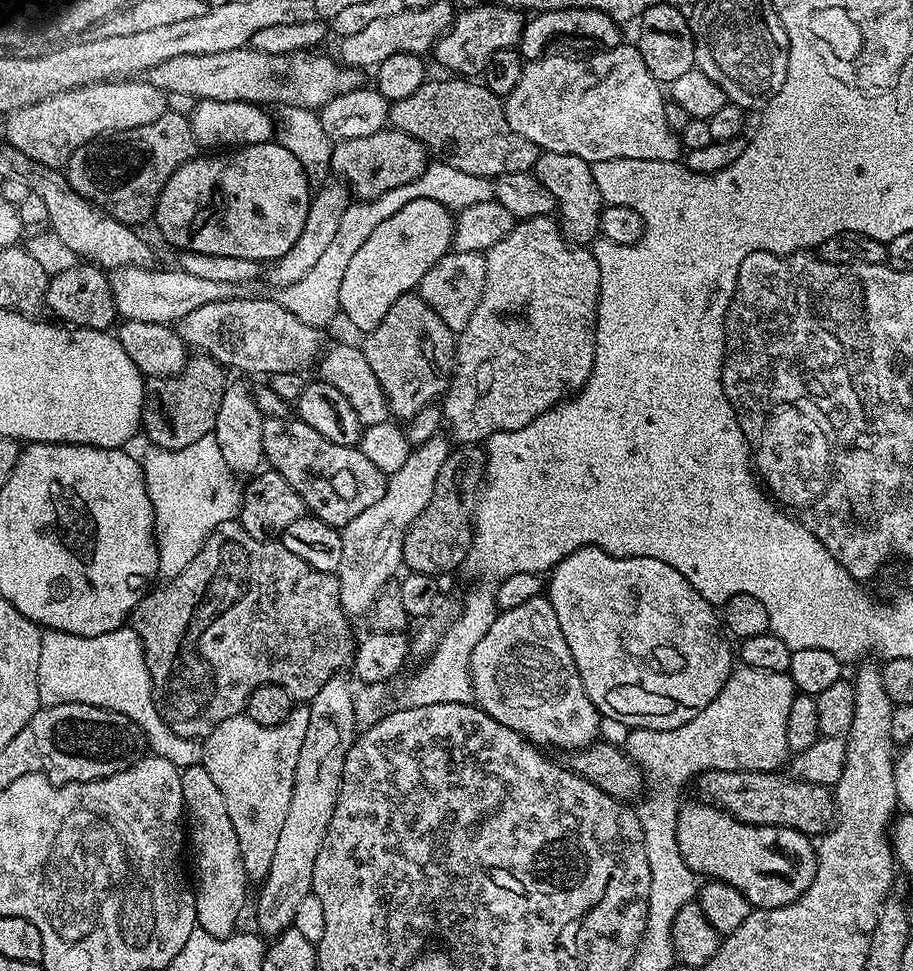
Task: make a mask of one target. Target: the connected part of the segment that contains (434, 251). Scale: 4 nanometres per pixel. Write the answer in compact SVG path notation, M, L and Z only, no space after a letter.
M430 198L406 202L406 206L398 210L398 214L386 218L386 222L382 222L382 226L377 226L374 234L370 234L370 238L362 242L362 247L355 252L354 258L350 258L350 266L346 266L346 275L342 278L340 287L340 310L343 319L346 318L354 327L361 328L361 333L372 332L378 326L378 322L386 318L386 310L390 310L390 306L398 302L402 294L413 291L426 274L426 270L430 270L430 266L434 266L438 258L442 258L450 251L453 227L454 216L450 209Z

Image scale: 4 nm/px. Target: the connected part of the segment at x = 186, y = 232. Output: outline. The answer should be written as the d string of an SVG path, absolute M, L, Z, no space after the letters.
M277 142L245 144L229 152L232 152L229 156L197 154L178 166L158 198L154 224L160 227L161 234L176 250L275 262L286 255L294 242L298 242L302 226L306 226L310 199L308 176L294 154Z

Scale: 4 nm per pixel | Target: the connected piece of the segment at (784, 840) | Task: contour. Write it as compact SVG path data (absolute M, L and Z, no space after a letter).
M703 802L688 804L676 814L676 837L678 850L693 872L704 878L721 880L738 890L757 908L777 908L793 904L814 882L816 873L816 849L813 841L793 828L779 828L765 824L744 824L740 820Z

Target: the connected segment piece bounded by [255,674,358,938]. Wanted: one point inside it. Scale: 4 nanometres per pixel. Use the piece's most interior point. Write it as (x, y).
(331, 731)

